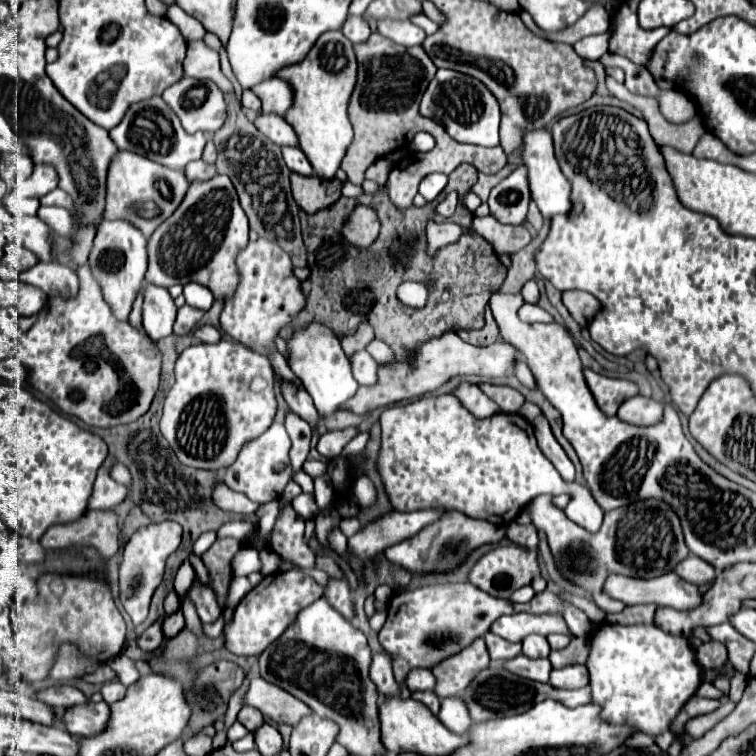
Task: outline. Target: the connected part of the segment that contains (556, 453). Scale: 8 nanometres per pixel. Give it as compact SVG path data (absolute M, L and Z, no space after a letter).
M538 416L534 420L534 430L536 430L536 438L538 438L540 450L552 460L552 464L556 466L556 470L560 474L564 474L566 482L574 482L574 478L576 478L574 464L568 464L568 456L562 450L562 446L556 442L556 438L554 438L550 426L548 426L548 420L544 416Z

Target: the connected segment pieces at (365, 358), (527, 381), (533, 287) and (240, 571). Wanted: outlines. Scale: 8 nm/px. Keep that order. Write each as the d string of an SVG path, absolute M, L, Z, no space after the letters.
M362 350L360 354L354 354L350 362L352 362L354 378L362 386L374 386L378 382L378 362L366 350Z
M520 360L520 362L516 364L514 374L516 374L516 378L518 378L526 388L536 388L536 380L534 380L532 372L528 370L528 366L524 366L524 360Z
M526 282L522 288L522 297L525 302L536 304L540 299L540 290L536 282Z
M242 546L236 558L232 560L232 570L234 570L234 576L248 576L250 572L260 572L262 570L260 552L256 548Z

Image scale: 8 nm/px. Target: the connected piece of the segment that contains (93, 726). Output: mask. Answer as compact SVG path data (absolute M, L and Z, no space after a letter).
M90 702L84 706L72 706L64 714L64 726L74 738L92 738L102 734L108 726L110 706L106 702Z

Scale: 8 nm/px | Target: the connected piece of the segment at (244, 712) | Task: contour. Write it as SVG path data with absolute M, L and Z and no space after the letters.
M244 706L238 714L238 720L242 726L246 726L246 730L250 732L256 732L262 724L264 724L264 716L256 710L256 708L250 708L250 706Z

